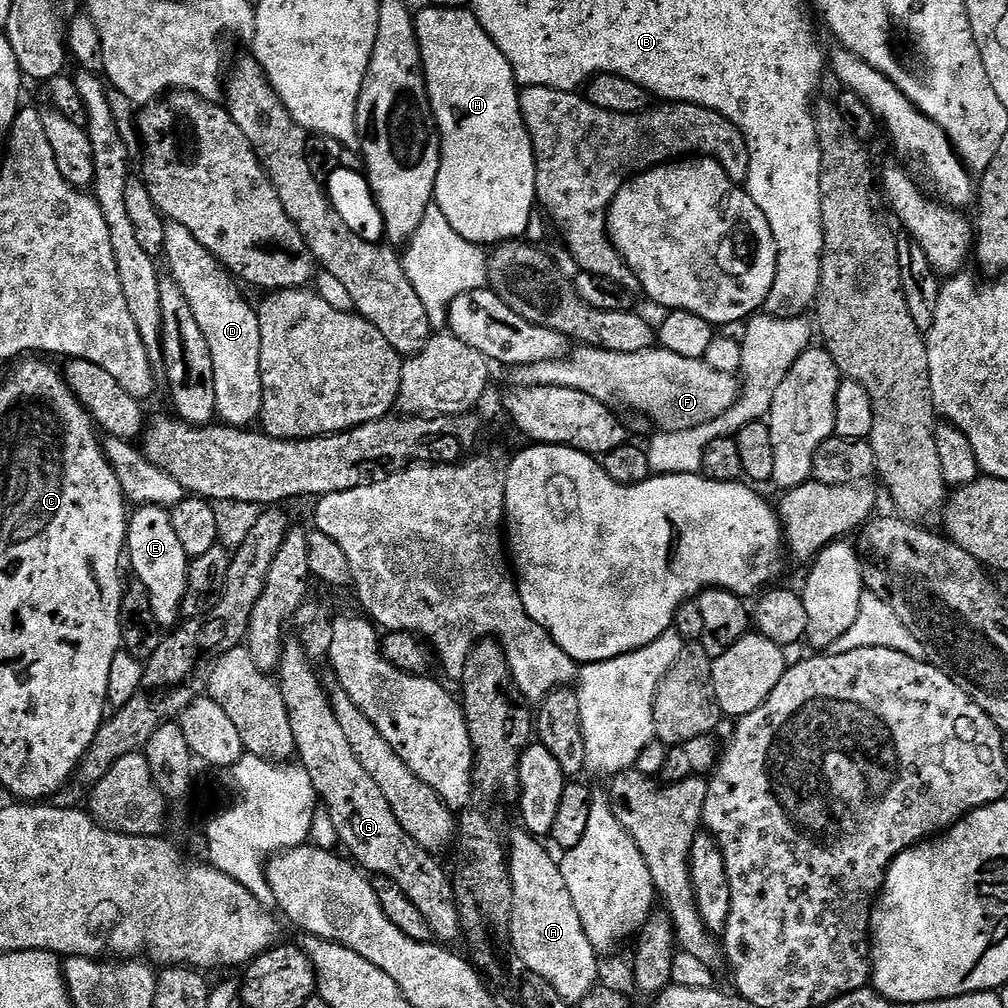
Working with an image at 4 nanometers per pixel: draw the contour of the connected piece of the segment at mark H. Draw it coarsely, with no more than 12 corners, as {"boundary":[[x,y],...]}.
{"boundary":[[467,7],[415,13],[435,207],[519,240],[536,159],[512,63]]}

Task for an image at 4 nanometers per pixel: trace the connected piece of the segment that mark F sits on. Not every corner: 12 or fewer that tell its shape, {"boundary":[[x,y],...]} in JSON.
{"boundary":[[580,346],[512,368],[516,388],[566,386],[661,432],[714,422],[735,375],[659,346]]}

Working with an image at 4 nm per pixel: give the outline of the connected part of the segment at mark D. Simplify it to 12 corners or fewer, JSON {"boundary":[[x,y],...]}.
{"boundary":[[166,223],[163,259],[214,358],[217,417],[255,425],[262,334],[228,269]]}

